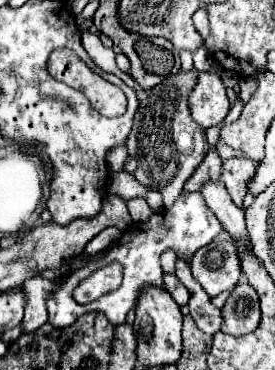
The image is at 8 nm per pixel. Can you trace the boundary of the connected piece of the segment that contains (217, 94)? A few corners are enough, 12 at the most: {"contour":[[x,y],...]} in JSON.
{"contour":[[220,68],[198,74],[190,114],[202,128],[220,126],[230,100]]}

